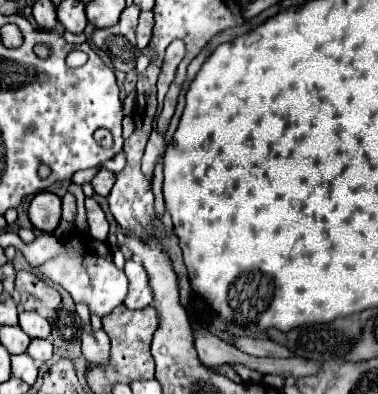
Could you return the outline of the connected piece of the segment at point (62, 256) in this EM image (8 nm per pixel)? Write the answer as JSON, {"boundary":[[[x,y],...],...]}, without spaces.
{"boundary":[[[72,230],[72,236],[68,236],[68,240],[64,240],[62,244],[64,244],[64,250],[58,256],[46,260],[38,270],[48,280],[60,284],[74,298],[76,304],[78,302],[86,304],[90,312],[100,318],[108,316],[116,306],[122,304],[128,292],[126,274],[118,270],[116,264],[112,262],[112,250],[108,242],[96,240],[88,232]]]}

